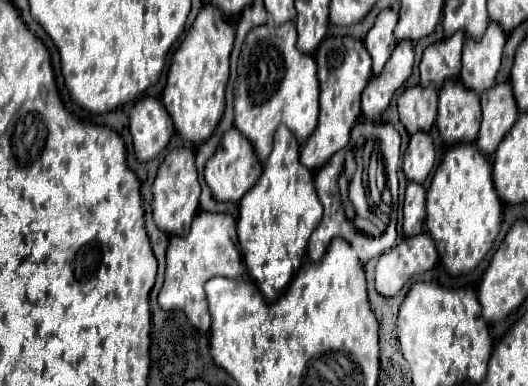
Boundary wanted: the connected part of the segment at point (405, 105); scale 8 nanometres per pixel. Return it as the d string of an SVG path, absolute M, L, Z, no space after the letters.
M408 87L398 97L398 113L404 129L414 135L418 131L430 133L436 121L436 101L438 89L436 87Z

